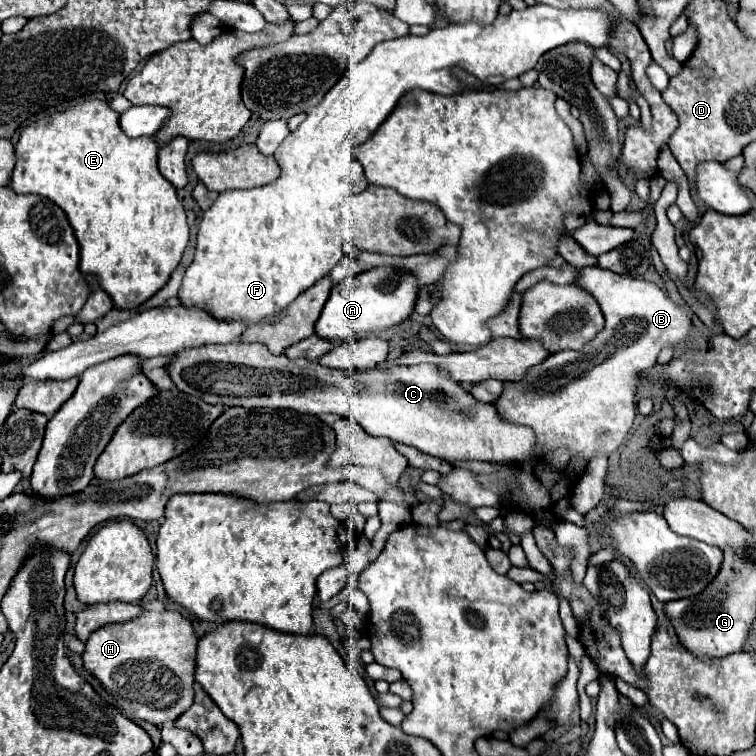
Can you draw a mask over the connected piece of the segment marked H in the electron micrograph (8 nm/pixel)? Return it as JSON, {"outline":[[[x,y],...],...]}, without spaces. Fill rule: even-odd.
{"outline":[[[142,612],[138,618],[124,622],[124,624],[112,624],[98,628],[92,632],[92,636],[86,642],[86,650],[82,654],[84,668],[94,674],[102,686],[112,694],[116,700],[116,706],[120,712],[130,714],[130,718],[146,720],[154,726],[164,726],[164,724],[174,724],[174,720],[186,712],[192,706],[194,698],[194,668],[196,668],[196,642],[198,638],[194,636],[190,620],[186,620],[178,612]],[[138,666],[144,666],[142,678],[134,678],[134,670]]]}

